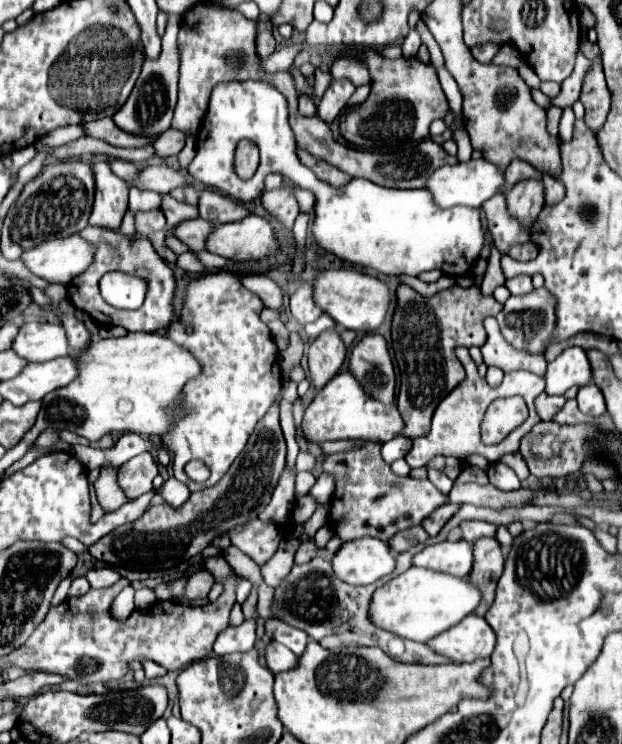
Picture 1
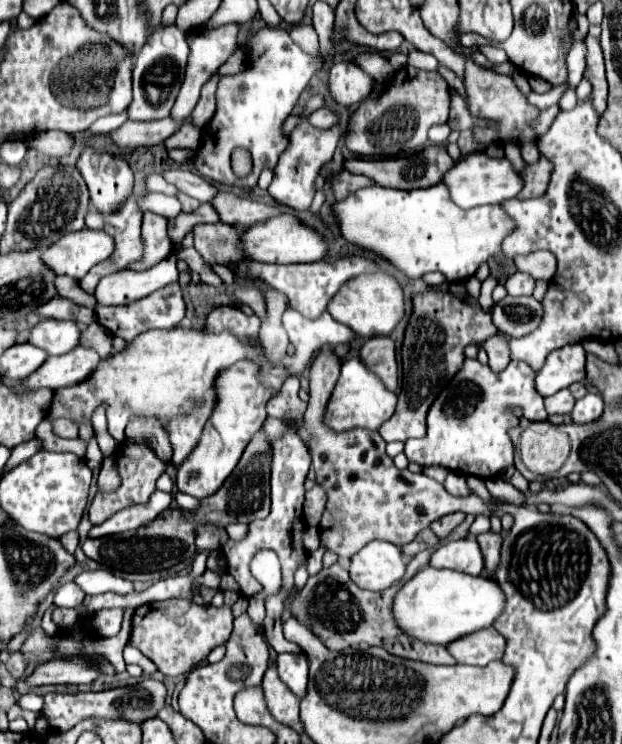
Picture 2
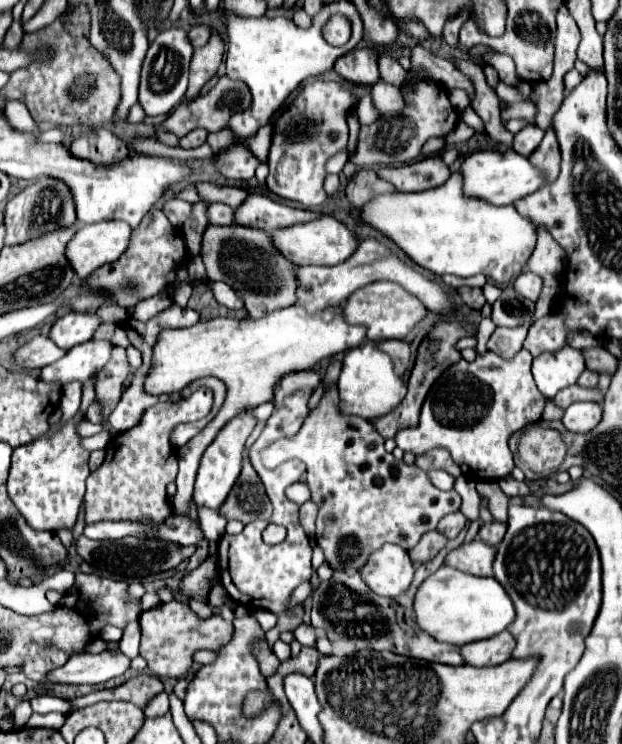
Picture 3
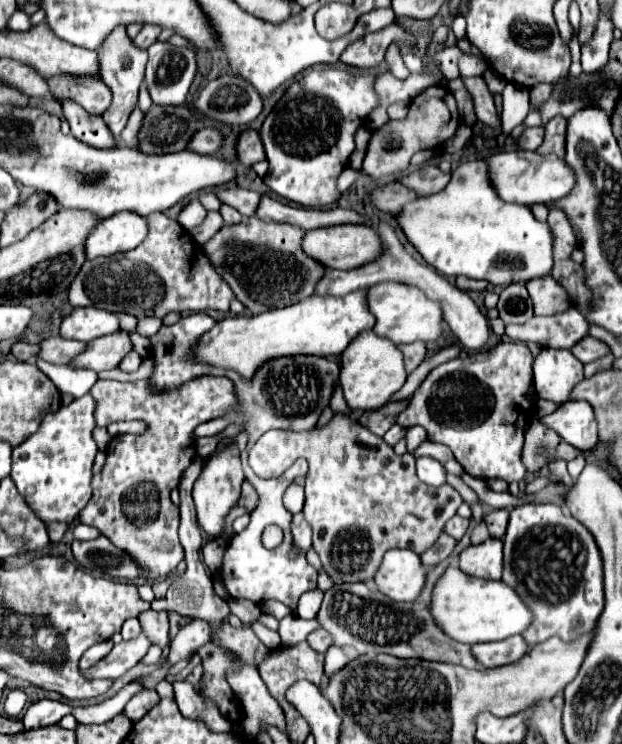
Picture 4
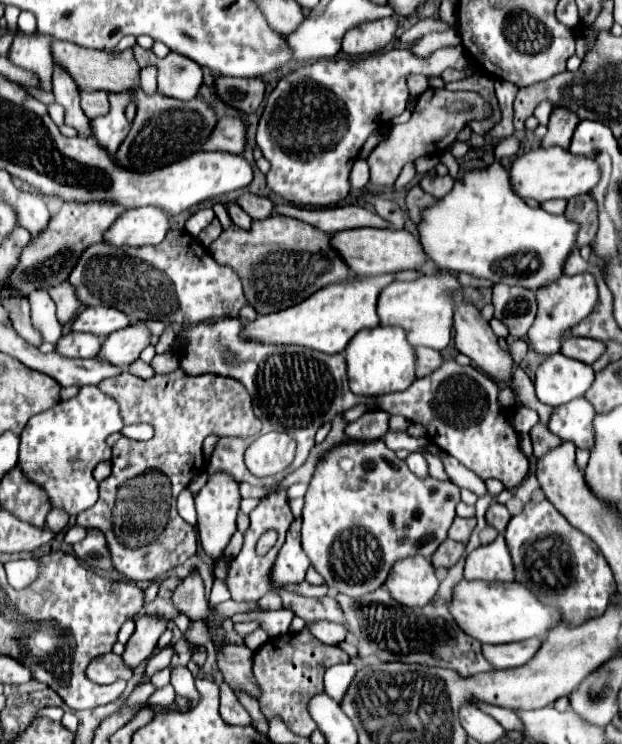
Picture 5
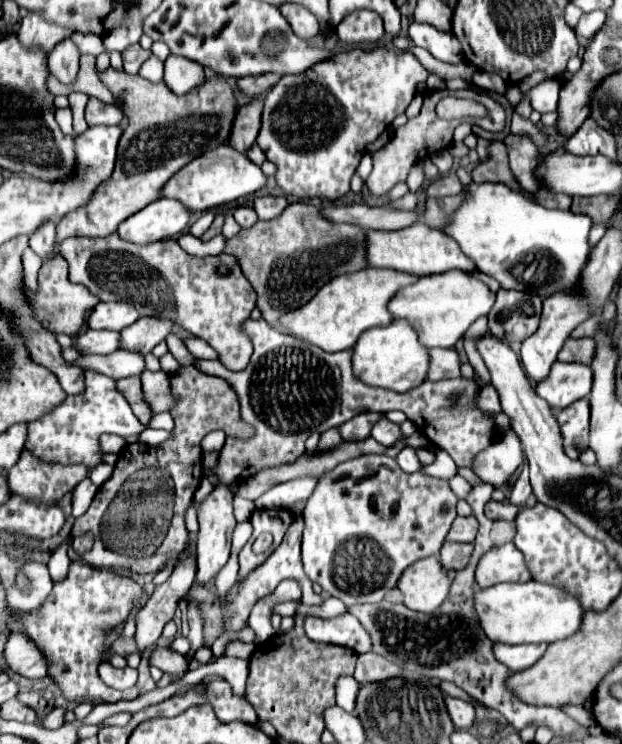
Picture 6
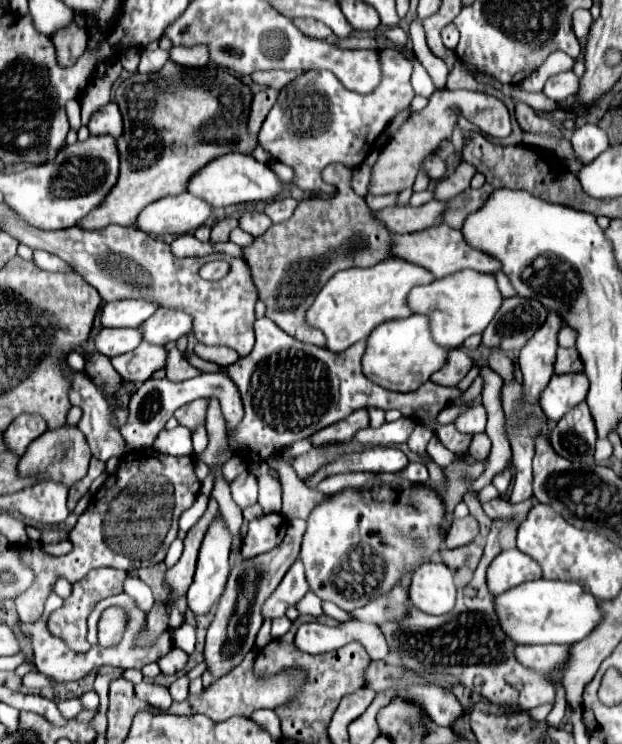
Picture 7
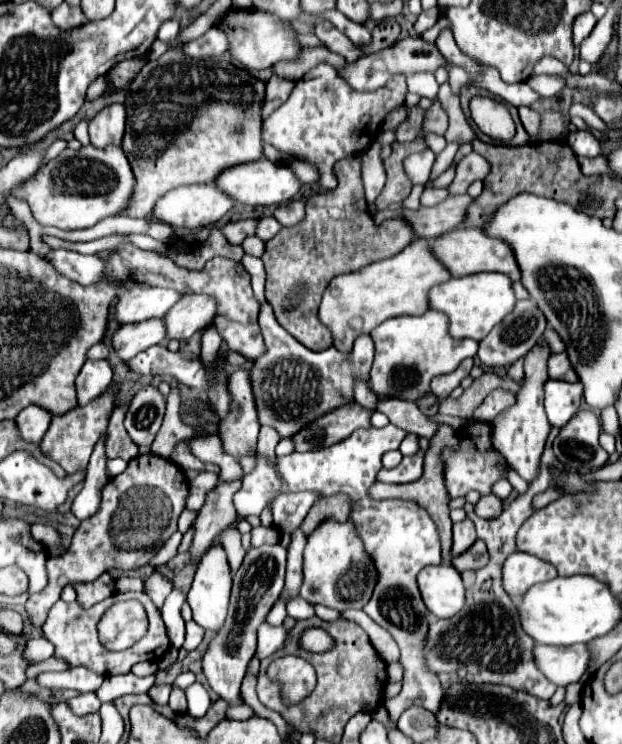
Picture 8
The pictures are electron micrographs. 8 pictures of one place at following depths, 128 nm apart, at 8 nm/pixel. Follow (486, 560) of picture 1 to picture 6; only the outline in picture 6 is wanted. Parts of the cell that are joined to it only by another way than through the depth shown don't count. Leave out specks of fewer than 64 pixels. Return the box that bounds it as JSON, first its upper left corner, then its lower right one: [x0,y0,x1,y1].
[486,500,520,520]

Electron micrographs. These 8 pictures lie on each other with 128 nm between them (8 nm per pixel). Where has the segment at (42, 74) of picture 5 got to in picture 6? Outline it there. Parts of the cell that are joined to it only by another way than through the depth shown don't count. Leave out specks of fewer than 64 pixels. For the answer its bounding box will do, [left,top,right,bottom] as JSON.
[18,12,72,52]

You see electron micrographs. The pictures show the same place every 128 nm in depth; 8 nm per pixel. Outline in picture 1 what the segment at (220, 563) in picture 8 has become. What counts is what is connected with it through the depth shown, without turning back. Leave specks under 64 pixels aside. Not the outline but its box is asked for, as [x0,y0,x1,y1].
[162,272,282,492]

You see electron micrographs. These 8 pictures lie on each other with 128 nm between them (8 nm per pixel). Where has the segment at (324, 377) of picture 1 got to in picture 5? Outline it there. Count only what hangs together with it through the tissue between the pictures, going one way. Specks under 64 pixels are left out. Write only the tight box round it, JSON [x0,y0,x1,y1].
[246,432,460,598]

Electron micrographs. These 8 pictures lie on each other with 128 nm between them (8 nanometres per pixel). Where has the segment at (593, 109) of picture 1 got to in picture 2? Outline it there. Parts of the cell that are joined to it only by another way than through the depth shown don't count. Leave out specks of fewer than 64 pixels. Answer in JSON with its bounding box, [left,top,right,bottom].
[584,36,606,112]

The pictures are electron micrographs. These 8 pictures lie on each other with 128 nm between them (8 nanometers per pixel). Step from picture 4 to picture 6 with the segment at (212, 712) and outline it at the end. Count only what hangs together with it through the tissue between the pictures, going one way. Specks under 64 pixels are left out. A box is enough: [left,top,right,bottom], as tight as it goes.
[150,646,188,682]

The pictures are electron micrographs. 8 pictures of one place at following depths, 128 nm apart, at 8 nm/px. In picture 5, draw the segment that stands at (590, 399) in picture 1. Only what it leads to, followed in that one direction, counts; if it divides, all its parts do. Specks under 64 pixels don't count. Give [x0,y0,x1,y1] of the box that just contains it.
[510,398,594,448]

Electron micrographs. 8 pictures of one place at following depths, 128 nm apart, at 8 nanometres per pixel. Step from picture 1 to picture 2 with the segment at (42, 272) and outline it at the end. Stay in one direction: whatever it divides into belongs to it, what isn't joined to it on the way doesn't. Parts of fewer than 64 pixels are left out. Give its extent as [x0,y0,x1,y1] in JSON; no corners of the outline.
[44,230,114,280]

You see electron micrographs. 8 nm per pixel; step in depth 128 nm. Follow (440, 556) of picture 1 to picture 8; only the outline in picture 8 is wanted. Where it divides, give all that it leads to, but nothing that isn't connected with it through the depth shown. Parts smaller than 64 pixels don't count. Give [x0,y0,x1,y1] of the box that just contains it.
[504,552,558,598]

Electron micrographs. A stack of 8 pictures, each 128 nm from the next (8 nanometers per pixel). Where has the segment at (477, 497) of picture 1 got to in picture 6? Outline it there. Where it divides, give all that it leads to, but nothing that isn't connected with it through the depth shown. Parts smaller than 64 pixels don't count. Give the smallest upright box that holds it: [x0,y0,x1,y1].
[396,448,420,472]

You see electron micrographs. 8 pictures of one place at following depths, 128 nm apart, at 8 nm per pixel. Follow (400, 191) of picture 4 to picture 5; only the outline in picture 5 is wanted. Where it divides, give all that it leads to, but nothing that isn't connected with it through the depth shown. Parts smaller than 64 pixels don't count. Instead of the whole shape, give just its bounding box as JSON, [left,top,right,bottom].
[406,186,438,224]

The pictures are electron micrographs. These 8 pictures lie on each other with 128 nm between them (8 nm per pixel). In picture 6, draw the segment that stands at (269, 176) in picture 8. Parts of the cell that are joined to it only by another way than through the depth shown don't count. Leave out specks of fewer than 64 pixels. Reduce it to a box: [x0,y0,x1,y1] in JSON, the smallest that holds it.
[160,146,266,212]

